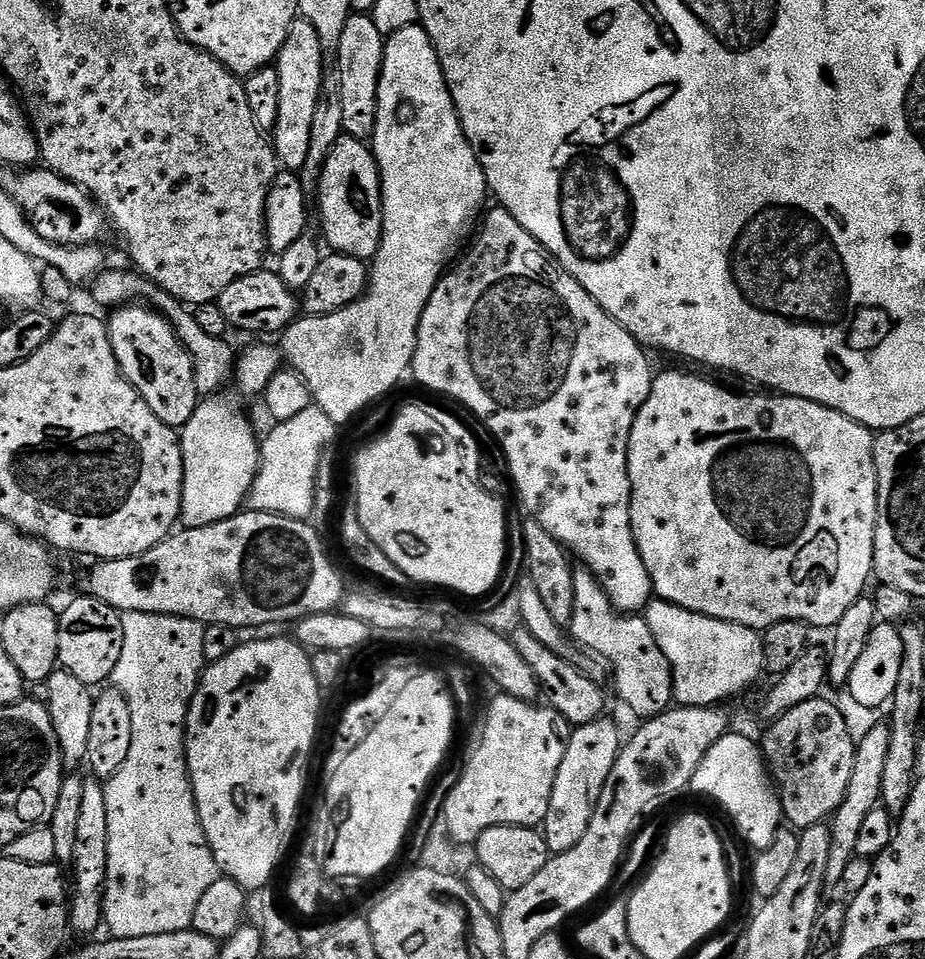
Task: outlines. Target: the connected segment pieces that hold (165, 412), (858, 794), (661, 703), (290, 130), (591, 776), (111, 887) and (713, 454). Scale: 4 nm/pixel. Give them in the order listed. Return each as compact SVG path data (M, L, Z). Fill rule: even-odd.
M139 303L121 306L111 313L112 317L107 317L108 333L110 342L114 346L114 358L118 358L118 366L122 374L136 387L138 394L166 422L177 430L183 428L184 423L194 414L198 403L198 393L196 390L196 371L192 365L190 354L184 349L184 343L176 336L176 331L172 328L172 323L161 316L155 308L151 306L141 306Z
M887 723L876 724L864 737L856 740L854 770L850 773L850 786L846 786L846 798L842 806L830 818L832 837L830 838L830 862L826 866L826 885L843 885L846 866L857 856L858 834L862 821L881 803L882 773L886 770L886 754L890 754L891 727Z
M580 566L573 571L572 581L574 582L574 606L572 607L572 618L570 621L570 635L581 648L601 657L610 669L611 679L616 679L616 692L620 700L639 718L651 718L660 712L668 711L673 703L672 694L672 667L666 662L666 654L658 646L654 634L650 630L647 620L640 614L625 614L617 612L612 607L610 598L604 593L604 587L600 581Z
M298 18L290 26L290 34L286 34L286 42L282 46L279 56L274 61L280 79L280 101L278 101L278 118L276 126L270 133L270 143L276 149L277 161L287 171L299 173L300 167L306 162L306 154L310 154L310 126L314 123L314 110L318 107L318 98L322 90L322 78L324 77L324 55L322 54L322 42L318 42L318 33L314 26L303 18Z
M601 718L571 729L566 754L562 754L562 766L558 766L550 806L542 825L549 853L565 852L578 846L578 842L582 842L582 834L586 834L590 826L590 818L594 818L598 798L602 798L606 778L610 778L610 770L614 770L614 762L622 747L620 728L608 719Z
M123 613L122 658L118 658L111 678L111 683L124 693L126 702L130 702L130 723L134 729L130 755L122 762L118 774L104 784L106 819L110 822L110 858L106 870L103 923L113 937L170 934L170 930L191 928L194 906L198 906L202 894L222 876L198 818L184 749L188 707L206 667L202 654L204 631L200 628L163 630L158 624L160 618L156 614Z
M664 372L655 377L652 382L652 389L642 402L642 410L634 418L634 426L630 430L630 446L628 447L628 473L630 474L630 486L632 487L632 505L630 506L630 522L632 523L632 533L634 542L638 546L638 554L642 554L642 562L646 562L646 570L652 579L652 591L659 599L670 602L679 608L685 608L691 612L697 612L710 618L718 618L726 622L734 622L738 626L763 630L774 626L783 620L800 620L803 624L816 628L835 629L837 622L854 606L854 602L859 596L865 595L868 579L873 579L874 573L872 563L874 562L874 534L876 533L876 511L878 510L878 478L876 477L876 467L874 466L874 439L873 429L862 426L857 420L846 418L833 408L822 406L818 402L810 402L806 398L797 396L786 396L783 394L764 394L768 396L739 396L736 392L731 392L728 388L719 388L716 384L711 384L708 380L703 380L700 376L691 376L688 372Z

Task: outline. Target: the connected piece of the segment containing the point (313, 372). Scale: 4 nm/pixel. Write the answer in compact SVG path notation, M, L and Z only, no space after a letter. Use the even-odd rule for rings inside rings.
M419 23L398 30L384 41L384 65L378 82L378 114L370 147L380 167L384 229L378 254L370 262L368 287L354 303L334 314L301 315L279 337L283 363L303 377L310 386L315 407L321 408L338 426L344 426L367 404L382 399L404 375L409 375L426 302L430 302L430 294L434 294L440 277L461 255L485 211L484 199L490 196L486 174L462 130L430 34L426 34Z

